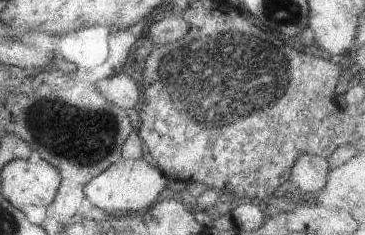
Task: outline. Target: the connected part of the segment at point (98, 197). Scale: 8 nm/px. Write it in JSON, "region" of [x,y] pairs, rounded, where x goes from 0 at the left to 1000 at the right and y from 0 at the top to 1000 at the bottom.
{"region":[[[326,677],[252,753],[227,791],[222,809],[230,834],[222,847],[222,872],[205,898],[205,915],[227,911],[255,877],[290,906],[397,889],[430,847],[430,830],[455,796],[455,770],[458,757],[430,711],[414,706],[395,681]]]}

